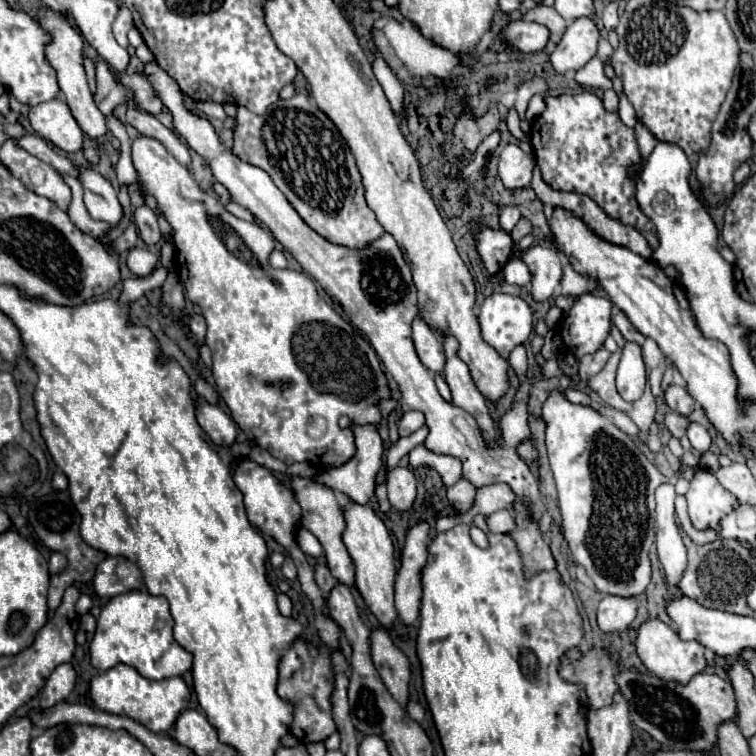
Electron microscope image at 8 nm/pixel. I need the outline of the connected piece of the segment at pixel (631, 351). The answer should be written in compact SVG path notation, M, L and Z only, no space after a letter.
M636 343L624 345L624 353L622 353L622 359L618 365L616 387L618 387L620 397L626 401L636 401L644 393L646 369L644 369L640 347Z

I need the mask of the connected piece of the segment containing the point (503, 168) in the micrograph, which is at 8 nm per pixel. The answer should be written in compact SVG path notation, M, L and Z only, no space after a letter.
M510 143L500 153L498 173L500 173L500 177L508 189L518 189L518 187L530 185L534 165L536 163L528 153L524 153L518 145Z

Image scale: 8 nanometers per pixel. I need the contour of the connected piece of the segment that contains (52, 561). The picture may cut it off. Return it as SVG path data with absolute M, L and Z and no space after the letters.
M53 552L48 561L49 573L51 575L59 574L63 572L63 570L66 568L66 565L67 559L65 556L59 552Z

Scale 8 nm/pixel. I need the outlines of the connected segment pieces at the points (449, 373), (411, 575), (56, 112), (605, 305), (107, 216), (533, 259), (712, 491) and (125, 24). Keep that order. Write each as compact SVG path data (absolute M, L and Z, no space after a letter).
M434 329L434 333L442 339L442 347L444 347L444 353L446 353L444 379L450 387L452 403L456 407L462 407L464 411L468 411L478 421L478 425L484 431L484 437L490 445L498 443L496 441L496 427L490 419L490 411L486 407L484 395L474 385L474 379L470 375L468 365L458 357L458 341L452 335L448 335L440 329Z
M428 521L416 523L408 531L406 545L402 551L402 567L396 577L396 609L406 625L410 625L420 611L422 569L428 561L428 533Z
M62 97L32 105L28 111L28 119L30 119L32 129L46 141L54 143L58 149L66 153L82 149L84 131L72 117Z
M584 293L574 301L566 315L568 333L564 343L576 357L594 353L602 347L610 333L610 311L612 303L606 297L596 297L592 293Z
M94 169L80 173L80 183L84 187L84 205L92 219L108 223L116 229L124 217L124 209L118 201L114 187Z
M534 245L522 251L522 261L532 273L532 295L536 301L546 301L554 297L562 279L562 261L556 247Z
M700 469L690 481L686 499L688 515L696 529L718 529L718 521L736 507L736 497L706 469Z
M122 5L122 7L120 7L120 11L118 11L118 17L116 17L114 25L112 25L114 37L116 37L116 41L118 41L122 47L128 47L126 33L128 33L132 27L134 27L132 13L130 13L130 9L126 9L126 5Z

